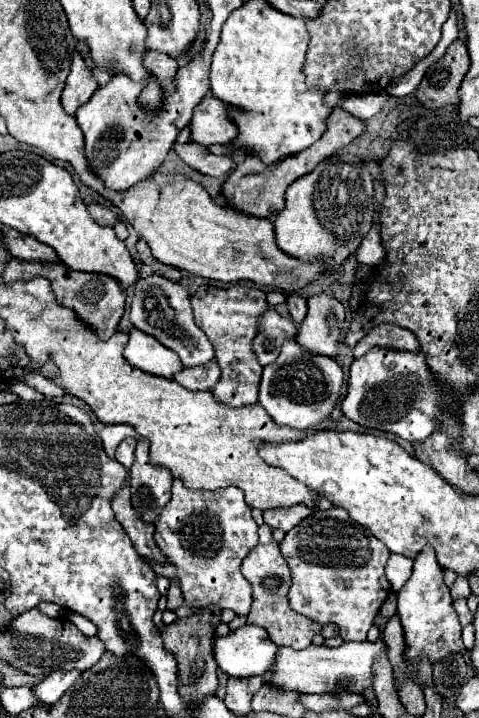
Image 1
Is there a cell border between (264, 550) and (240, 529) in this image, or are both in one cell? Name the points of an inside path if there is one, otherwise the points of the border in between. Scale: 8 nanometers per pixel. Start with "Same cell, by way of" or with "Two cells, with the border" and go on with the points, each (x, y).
Two cells, with the border (241, 567), (242, 560), (244, 560), (244, 558), (248, 555), (248, 552), (252, 551), (252, 548), (256, 546), (257, 541), (259, 540), (259, 527)

